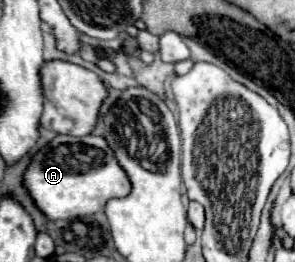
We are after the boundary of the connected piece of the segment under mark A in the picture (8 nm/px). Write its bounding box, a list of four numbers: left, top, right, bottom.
[23,134,131,218]

